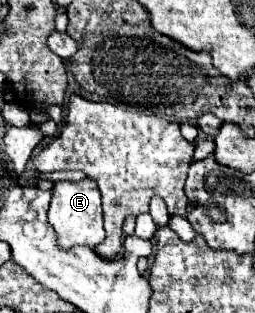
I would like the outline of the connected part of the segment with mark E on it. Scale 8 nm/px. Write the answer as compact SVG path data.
M92 178L80 182L58 182L52 188L52 200L48 210L48 222L58 232L60 248L72 248L84 244L88 248L98 246L104 240L104 222L102 222L102 204L100 190Z

